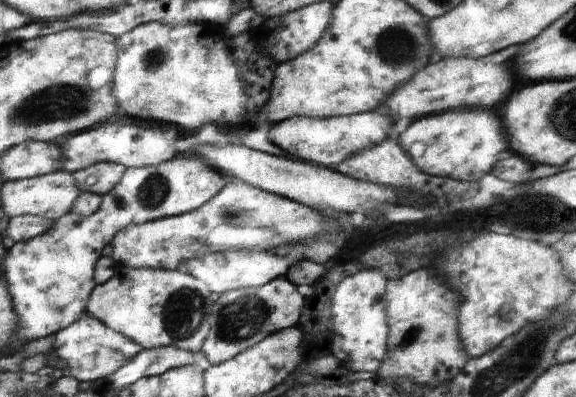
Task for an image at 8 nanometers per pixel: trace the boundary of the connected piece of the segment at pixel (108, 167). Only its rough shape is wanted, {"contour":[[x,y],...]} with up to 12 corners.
{"contour":[[94,163],[73,173],[82,193],[105,195],[126,167]]}

